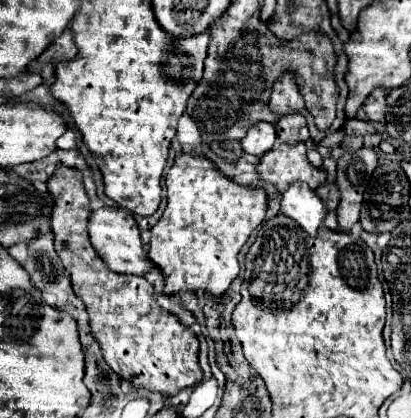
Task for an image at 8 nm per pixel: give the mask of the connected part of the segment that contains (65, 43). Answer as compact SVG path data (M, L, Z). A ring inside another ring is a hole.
M67 29L67 31L63 33L63 37L55 39L55 41L41 53L39 61L41 61L41 63L53 63L53 65L57 65L57 63L61 63L61 61L67 61L67 59L75 57L75 55L77 55L77 45L75 45L71 33L73 33L73 31Z

